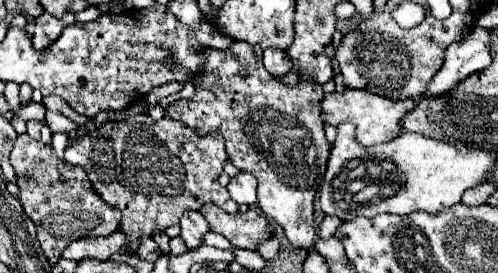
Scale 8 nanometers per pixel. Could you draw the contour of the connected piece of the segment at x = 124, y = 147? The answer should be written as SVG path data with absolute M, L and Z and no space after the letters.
M138 116L138 122L132 120L116 120L108 122L102 128L88 132L86 136L78 138L74 146L66 148L64 160L68 164L80 166L86 170L86 176L94 188L94 192L112 208L122 212L120 230L126 234L126 244L132 252L138 250L140 240L152 236L156 230L166 230L172 224L178 224L186 210L200 210L206 202L212 202L226 210L228 214L238 212L238 204L230 198L228 190L218 184L218 176L226 164L226 150L222 138L214 136L198 136L194 130L184 126L182 122L162 118L158 122Z

